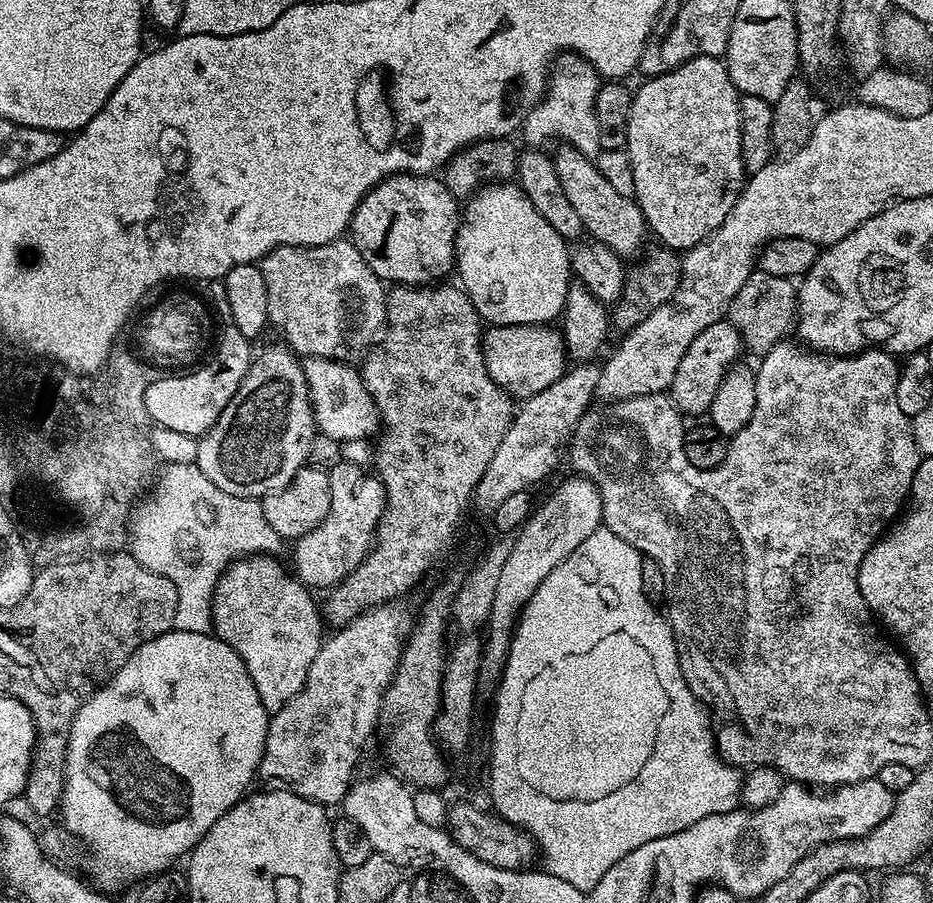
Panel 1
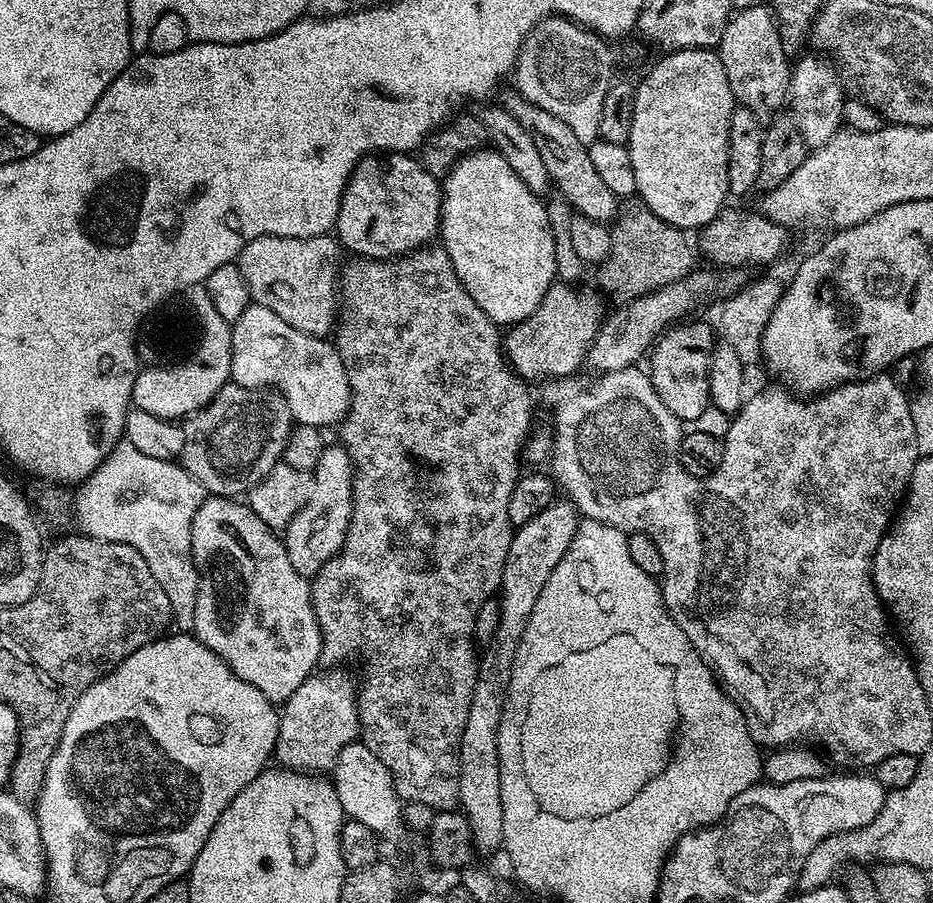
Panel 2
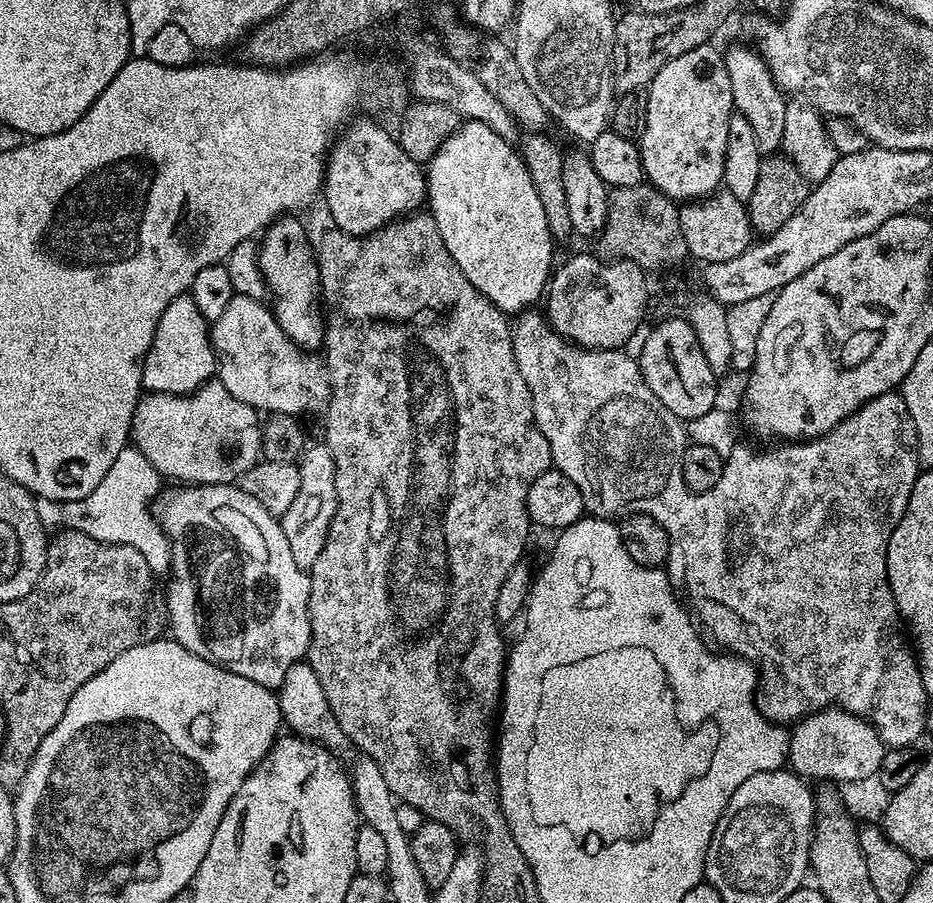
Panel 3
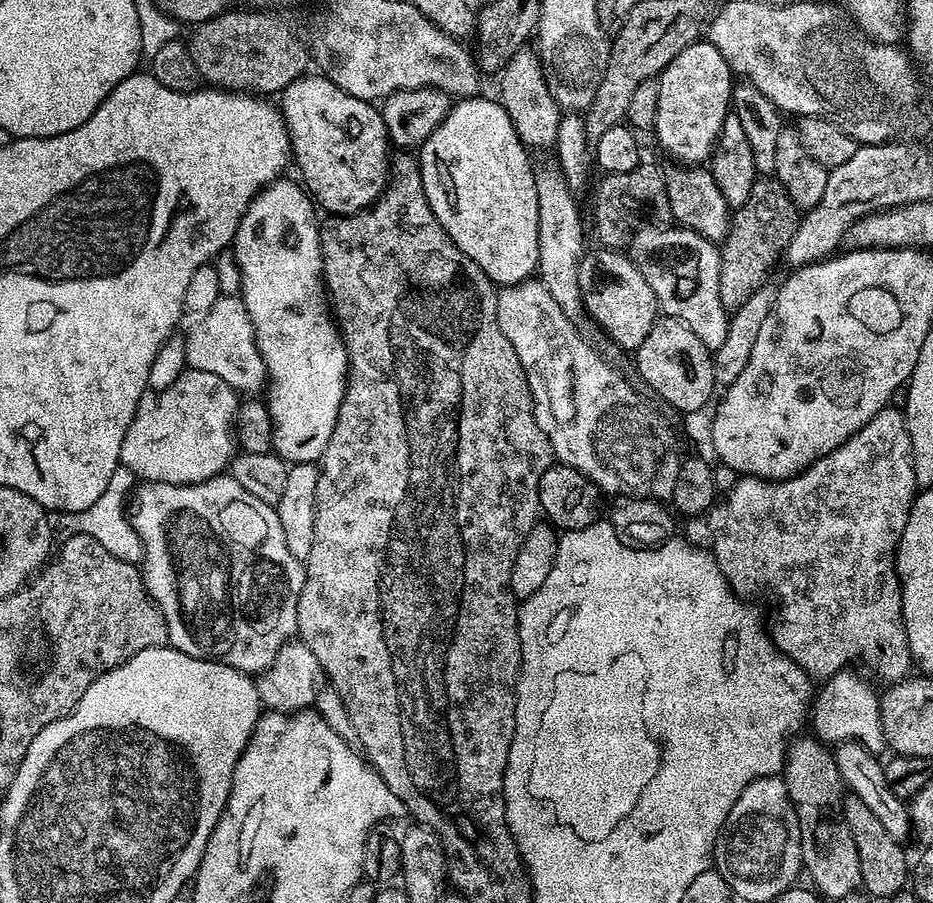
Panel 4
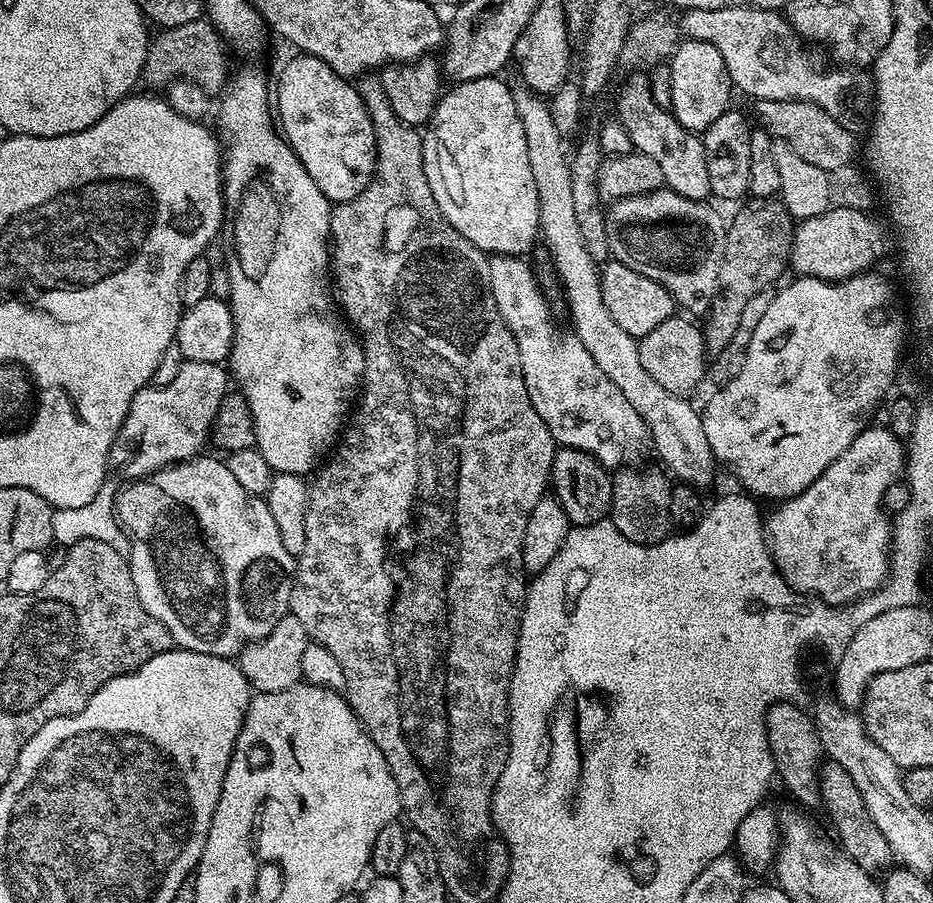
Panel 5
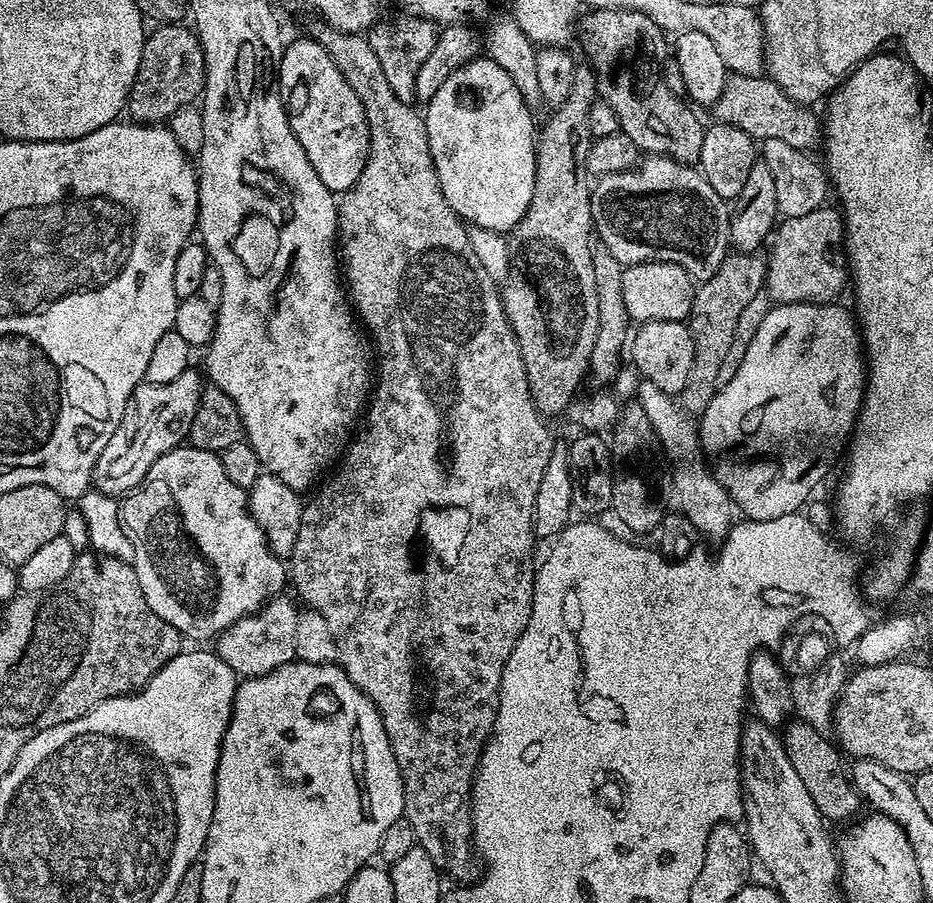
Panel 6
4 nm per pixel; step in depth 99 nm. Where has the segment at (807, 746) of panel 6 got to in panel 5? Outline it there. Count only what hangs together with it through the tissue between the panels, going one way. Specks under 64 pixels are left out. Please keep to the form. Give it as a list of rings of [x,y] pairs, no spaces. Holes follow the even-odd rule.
[[[825,759],[820,766],[820,803],[823,812],[828,814],[836,830],[836,836],[841,844],[839,847],[844,855],[858,862],[862,870],[880,874],[880,871],[883,873],[893,863],[890,842],[886,842],[882,830],[874,826],[874,818],[870,818],[870,810],[866,810],[866,802],[862,802],[862,794],[858,794],[858,786],[854,786],[854,778],[850,778],[850,774],[846,774],[846,770],[838,766],[838,762],[830,759]]]

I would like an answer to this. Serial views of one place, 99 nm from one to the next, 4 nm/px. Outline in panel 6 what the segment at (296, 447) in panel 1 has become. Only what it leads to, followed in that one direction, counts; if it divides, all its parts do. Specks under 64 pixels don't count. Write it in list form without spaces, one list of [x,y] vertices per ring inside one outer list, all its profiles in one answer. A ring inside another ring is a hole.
[[[190,366],[174,382],[161,384],[139,384],[130,394],[130,402],[122,414],[122,422],[118,422],[118,430],[110,434],[110,442],[102,454],[98,454],[98,462],[92,471],[92,484],[95,491],[107,496],[123,497],[137,488],[142,478],[170,450],[181,447],[188,440],[188,431],[194,422],[194,414],[198,410],[200,395],[206,384],[201,373]]]

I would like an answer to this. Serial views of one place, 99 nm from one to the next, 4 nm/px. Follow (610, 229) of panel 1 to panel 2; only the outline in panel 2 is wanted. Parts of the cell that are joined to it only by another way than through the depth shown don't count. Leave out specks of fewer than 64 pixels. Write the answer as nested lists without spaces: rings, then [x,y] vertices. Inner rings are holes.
[[[511,91],[505,94],[502,107],[520,123],[522,130],[530,134],[530,138],[534,138],[534,146],[538,146],[538,154],[542,154],[542,163],[546,165],[549,181],[560,191],[557,193],[581,216],[601,222],[615,221],[618,215],[618,198],[594,171],[588,145],[578,142],[574,130],[570,130],[570,126],[566,126],[562,118],[554,118],[554,114],[542,110],[542,106],[534,106],[534,102],[525,100],[519,91]]]

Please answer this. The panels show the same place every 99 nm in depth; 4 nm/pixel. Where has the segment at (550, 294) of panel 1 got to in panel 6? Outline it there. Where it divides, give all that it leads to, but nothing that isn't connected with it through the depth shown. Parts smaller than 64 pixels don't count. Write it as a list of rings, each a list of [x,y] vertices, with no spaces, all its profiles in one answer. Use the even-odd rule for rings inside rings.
[[[487,58],[474,59],[469,64],[464,64],[458,70],[454,70],[450,74],[450,78],[446,78],[446,82],[442,82],[442,86],[438,86],[438,94],[434,94],[434,98],[427,100],[426,108],[428,108],[428,112],[425,111],[423,113],[423,118],[428,141],[430,142],[430,155],[436,167],[438,182],[442,186],[442,194],[446,198],[450,210],[454,210],[456,215],[471,225],[471,227],[485,228],[491,232],[499,232],[501,234],[511,233],[516,223],[526,214],[526,210],[530,206],[530,198],[534,194],[536,143],[538,141],[534,135],[534,128],[532,132],[533,109],[522,98],[520,88],[514,86],[514,78],[510,78],[510,74],[506,74],[506,70],[502,70],[502,66],[498,66],[498,62]]]

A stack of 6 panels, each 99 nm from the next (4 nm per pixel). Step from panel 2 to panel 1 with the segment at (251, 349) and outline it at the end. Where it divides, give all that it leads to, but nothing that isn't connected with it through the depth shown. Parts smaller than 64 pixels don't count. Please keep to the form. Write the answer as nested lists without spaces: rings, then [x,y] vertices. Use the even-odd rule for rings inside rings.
[[[309,356],[303,361],[303,365],[319,435],[341,442],[364,440],[367,436],[377,435],[381,427],[380,412],[374,398],[370,398],[366,390],[364,379],[351,363]]]

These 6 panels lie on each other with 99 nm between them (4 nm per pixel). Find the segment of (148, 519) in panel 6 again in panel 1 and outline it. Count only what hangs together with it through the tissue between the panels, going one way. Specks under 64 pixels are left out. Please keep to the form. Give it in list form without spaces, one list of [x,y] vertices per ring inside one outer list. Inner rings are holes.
[[[268,554],[241,558],[229,564],[228,569],[220,573],[220,580],[216,584],[216,589],[212,595],[212,627],[215,635],[227,642],[236,651],[238,658],[242,658],[254,686],[258,690],[258,698],[262,698],[262,706],[269,714],[282,710],[282,706],[286,706],[286,702],[290,702],[290,698],[294,698],[294,694],[298,694],[298,690],[302,690],[302,686],[306,682],[306,674],[310,674],[310,662],[314,662],[314,654],[318,654],[322,643],[322,635],[320,636],[322,612],[318,607],[318,600],[316,604],[315,598],[312,597],[315,595],[310,591],[308,585],[302,583],[301,580],[297,580],[295,575],[287,567],[285,568],[276,561],[276,558]]]

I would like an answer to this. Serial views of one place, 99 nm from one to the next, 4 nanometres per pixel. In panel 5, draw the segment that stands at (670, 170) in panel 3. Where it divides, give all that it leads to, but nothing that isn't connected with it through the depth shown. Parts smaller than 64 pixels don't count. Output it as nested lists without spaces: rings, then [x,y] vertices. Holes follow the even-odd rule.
[[[681,39],[668,64],[671,77],[670,111],[676,120],[688,132],[702,134],[724,112],[729,111],[728,99],[734,96],[732,80],[726,70],[726,62],[722,62],[722,54],[710,46],[710,42]]]

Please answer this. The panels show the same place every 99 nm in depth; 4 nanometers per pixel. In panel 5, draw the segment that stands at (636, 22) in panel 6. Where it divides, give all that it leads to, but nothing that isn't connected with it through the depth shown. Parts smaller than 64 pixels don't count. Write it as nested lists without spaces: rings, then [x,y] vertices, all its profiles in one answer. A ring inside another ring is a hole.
[[[633,71],[628,77],[630,77],[629,80],[620,88],[615,115],[618,117],[620,125],[626,130],[626,134],[630,134],[633,149],[654,158],[654,162],[658,162],[658,166],[662,166],[664,183],[673,192],[682,194],[682,198],[687,200],[707,201],[712,196],[712,191],[710,190],[710,174],[706,170],[706,150],[703,139],[697,133],[685,130],[669,109],[663,108],[654,100],[651,96],[649,77],[643,71]]]

